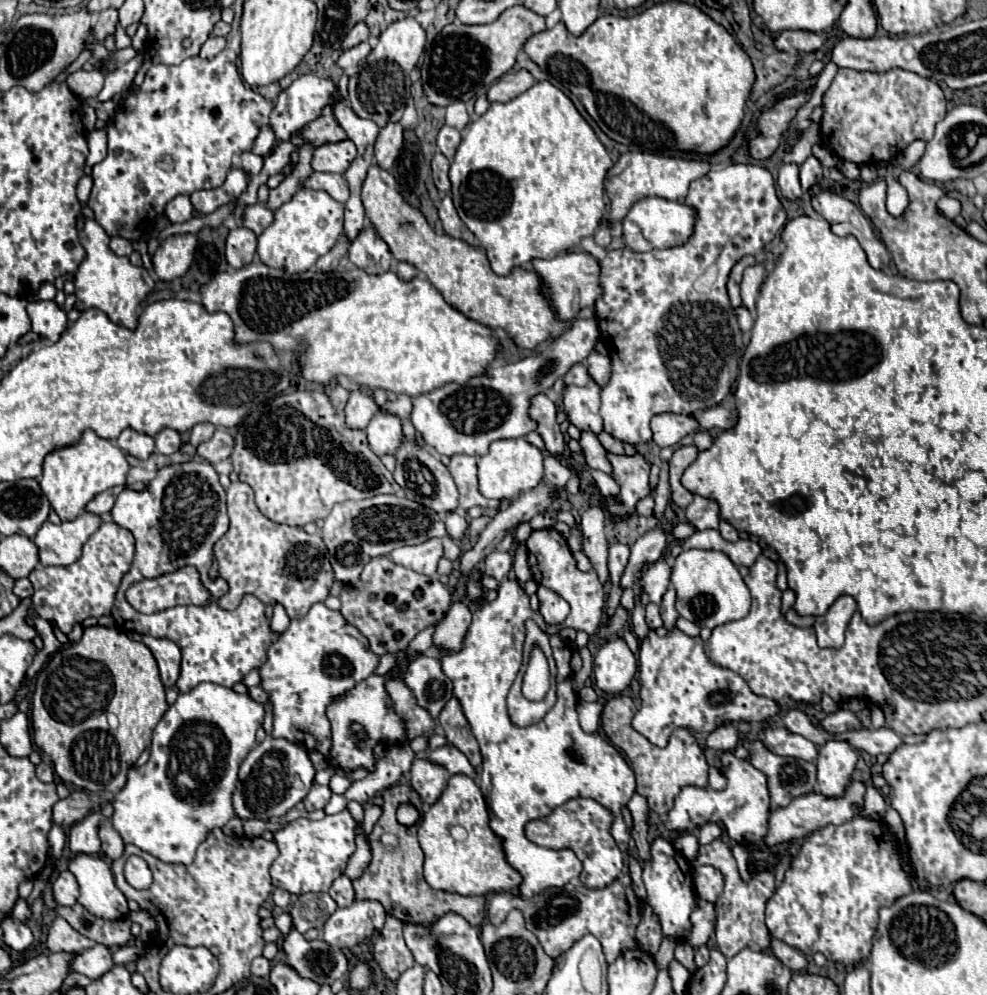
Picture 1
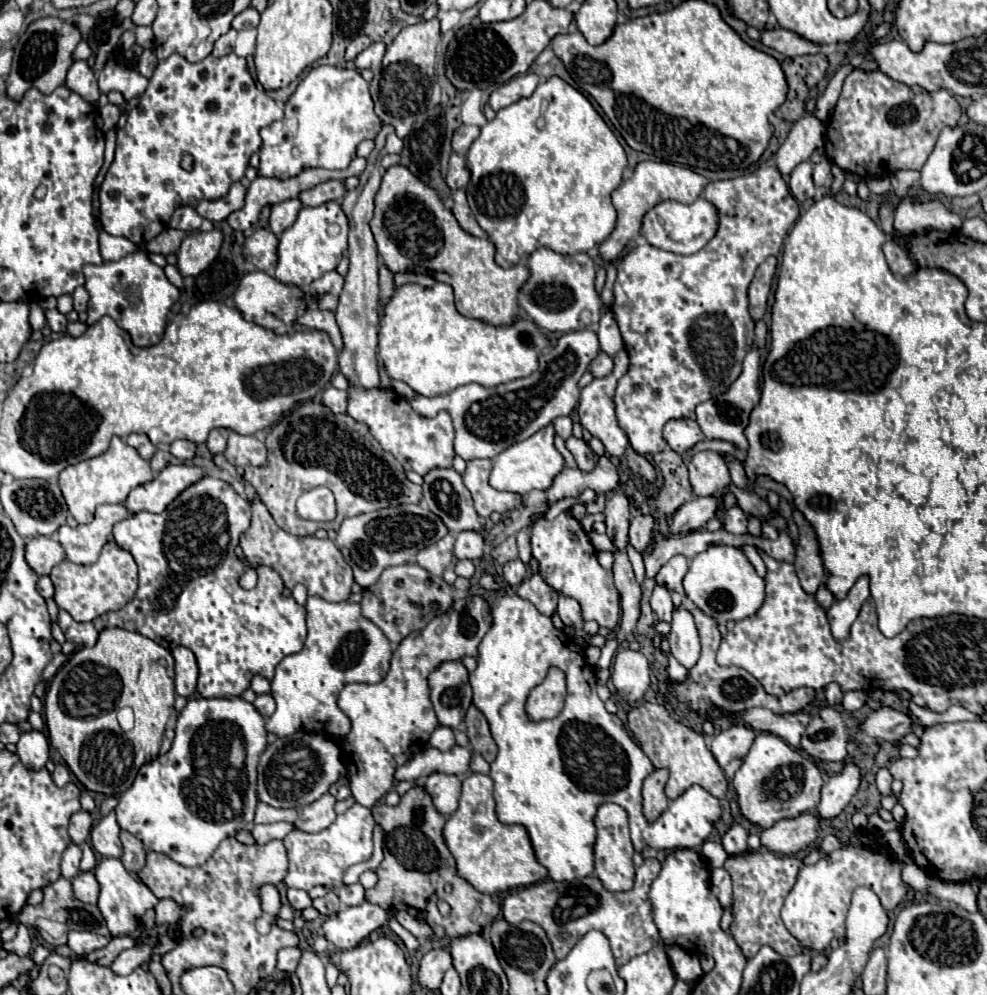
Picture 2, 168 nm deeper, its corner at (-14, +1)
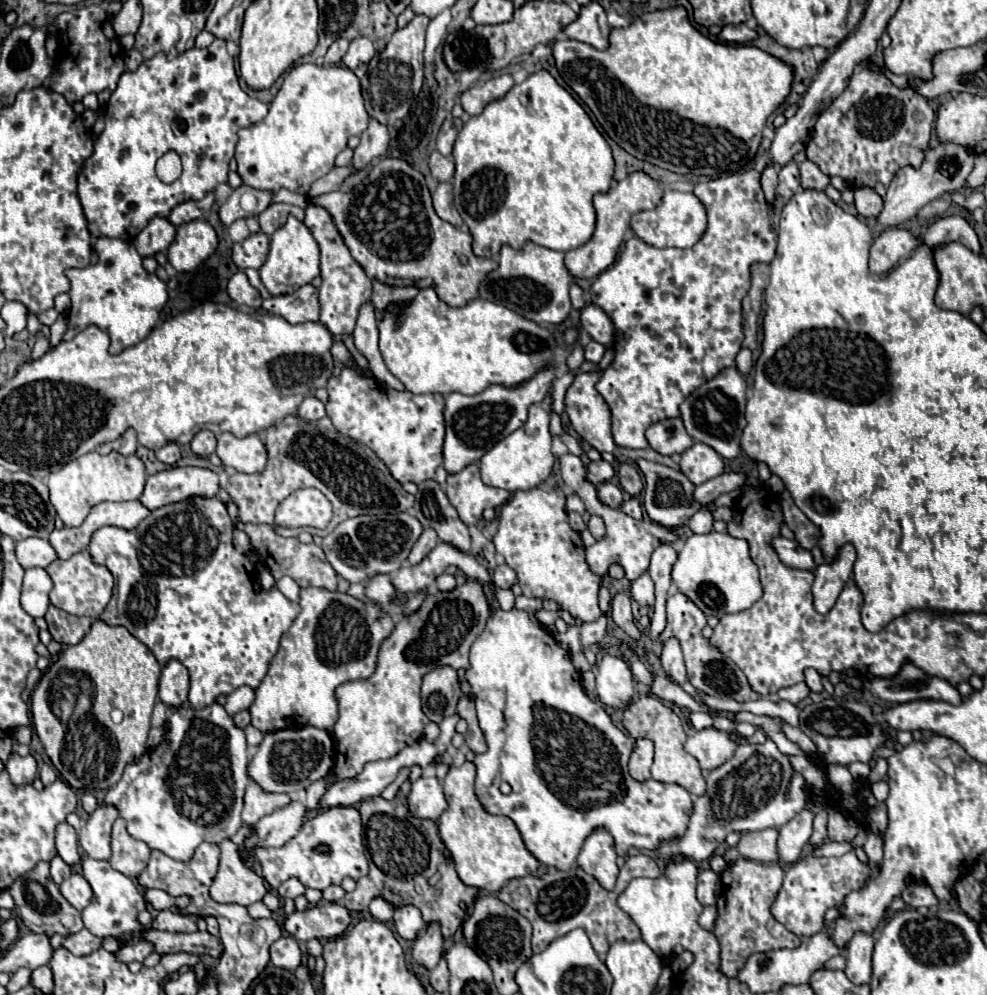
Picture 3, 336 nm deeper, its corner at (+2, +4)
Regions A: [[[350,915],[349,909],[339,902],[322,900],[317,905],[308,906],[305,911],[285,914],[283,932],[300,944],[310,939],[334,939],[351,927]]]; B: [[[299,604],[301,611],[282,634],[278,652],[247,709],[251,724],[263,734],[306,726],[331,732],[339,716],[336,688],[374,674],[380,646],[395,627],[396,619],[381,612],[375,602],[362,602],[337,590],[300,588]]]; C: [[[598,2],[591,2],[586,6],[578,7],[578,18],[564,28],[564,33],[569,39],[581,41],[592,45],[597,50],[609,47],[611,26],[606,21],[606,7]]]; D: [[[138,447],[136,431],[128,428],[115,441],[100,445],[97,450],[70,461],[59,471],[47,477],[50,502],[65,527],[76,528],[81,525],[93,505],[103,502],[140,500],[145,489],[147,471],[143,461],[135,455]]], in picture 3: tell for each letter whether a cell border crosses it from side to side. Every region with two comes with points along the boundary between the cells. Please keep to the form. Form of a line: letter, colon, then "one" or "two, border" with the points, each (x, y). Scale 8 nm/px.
A: one
B: one
C: one
D: two, border (97, 450), (98, 453), (103, 455), (112, 450), (124, 455), (134, 454)

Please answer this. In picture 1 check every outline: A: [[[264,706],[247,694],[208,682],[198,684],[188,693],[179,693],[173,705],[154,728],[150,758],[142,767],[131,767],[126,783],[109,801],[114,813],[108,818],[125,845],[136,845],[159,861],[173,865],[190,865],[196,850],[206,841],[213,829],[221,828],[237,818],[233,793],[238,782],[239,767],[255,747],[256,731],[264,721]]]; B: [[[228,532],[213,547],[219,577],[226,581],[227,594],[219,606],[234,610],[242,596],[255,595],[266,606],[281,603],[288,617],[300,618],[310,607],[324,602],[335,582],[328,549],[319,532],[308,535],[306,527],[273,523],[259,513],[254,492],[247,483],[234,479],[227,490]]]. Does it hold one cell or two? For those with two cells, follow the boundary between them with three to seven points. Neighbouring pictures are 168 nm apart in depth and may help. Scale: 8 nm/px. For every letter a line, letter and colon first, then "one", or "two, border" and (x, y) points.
A: one
B: one

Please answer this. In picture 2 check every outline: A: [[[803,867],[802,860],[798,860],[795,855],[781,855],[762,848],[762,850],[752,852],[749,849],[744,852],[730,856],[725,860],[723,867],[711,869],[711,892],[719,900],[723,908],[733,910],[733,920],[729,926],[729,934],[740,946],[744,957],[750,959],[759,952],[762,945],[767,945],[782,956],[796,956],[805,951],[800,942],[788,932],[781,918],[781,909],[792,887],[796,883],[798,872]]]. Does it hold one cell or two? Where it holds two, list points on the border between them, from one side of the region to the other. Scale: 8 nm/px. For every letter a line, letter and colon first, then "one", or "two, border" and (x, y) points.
A: two, border (723, 867), (731, 877), (731, 906)

